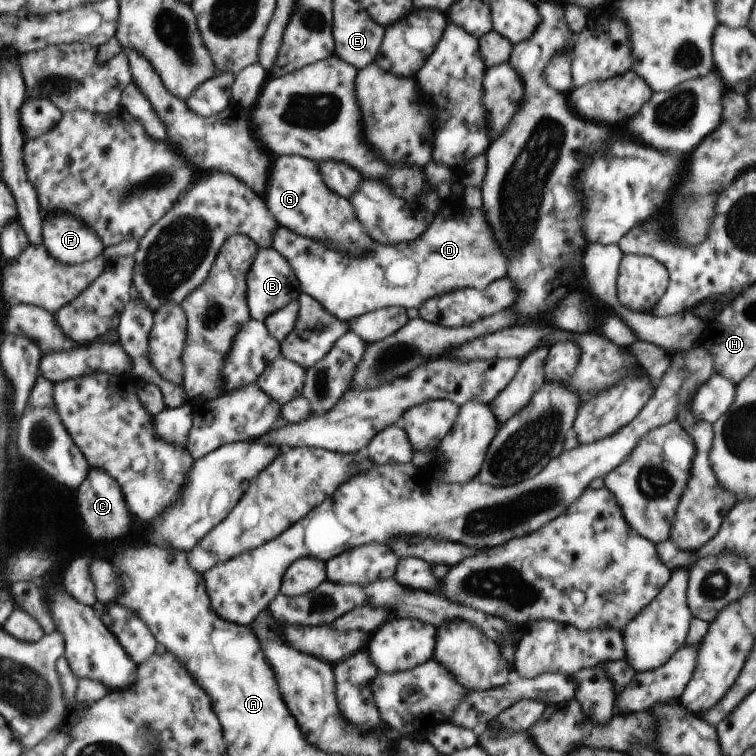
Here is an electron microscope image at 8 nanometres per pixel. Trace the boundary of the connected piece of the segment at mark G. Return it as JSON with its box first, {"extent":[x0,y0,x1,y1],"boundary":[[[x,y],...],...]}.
{"extent":[264,156,372,252],"boundary":[[[280,156],[274,162],[274,166],[268,174],[266,196],[264,196],[264,202],[266,202],[268,210],[272,212],[272,216],[282,226],[290,226],[288,230],[294,230],[294,234],[316,240],[330,248],[336,246],[336,250],[342,250],[342,252],[348,252],[346,246],[350,246],[350,250],[358,250],[358,246],[362,246],[362,248],[368,246],[372,240],[366,238],[366,232],[364,232],[362,224],[358,222],[350,202],[346,198],[334,194],[332,190],[328,190],[328,186],[322,182],[322,178],[314,166],[316,166],[314,162],[310,162],[302,156]]]}

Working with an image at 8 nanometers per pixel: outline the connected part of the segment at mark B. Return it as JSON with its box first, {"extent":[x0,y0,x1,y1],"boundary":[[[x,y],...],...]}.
{"extent":[246,248,302,322],"boundary":[[[272,248],[258,250],[258,254],[252,262],[252,268],[246,277],[246,282],[248,284],[246,296],[250,316],[260,322],[265,322],[273,312],[284,308],[286,304],[292,302],[294,298],[298,298],[302,293],[300,282],[298,282],[290,263],[286,258],[282,258],[282,254]]]}

